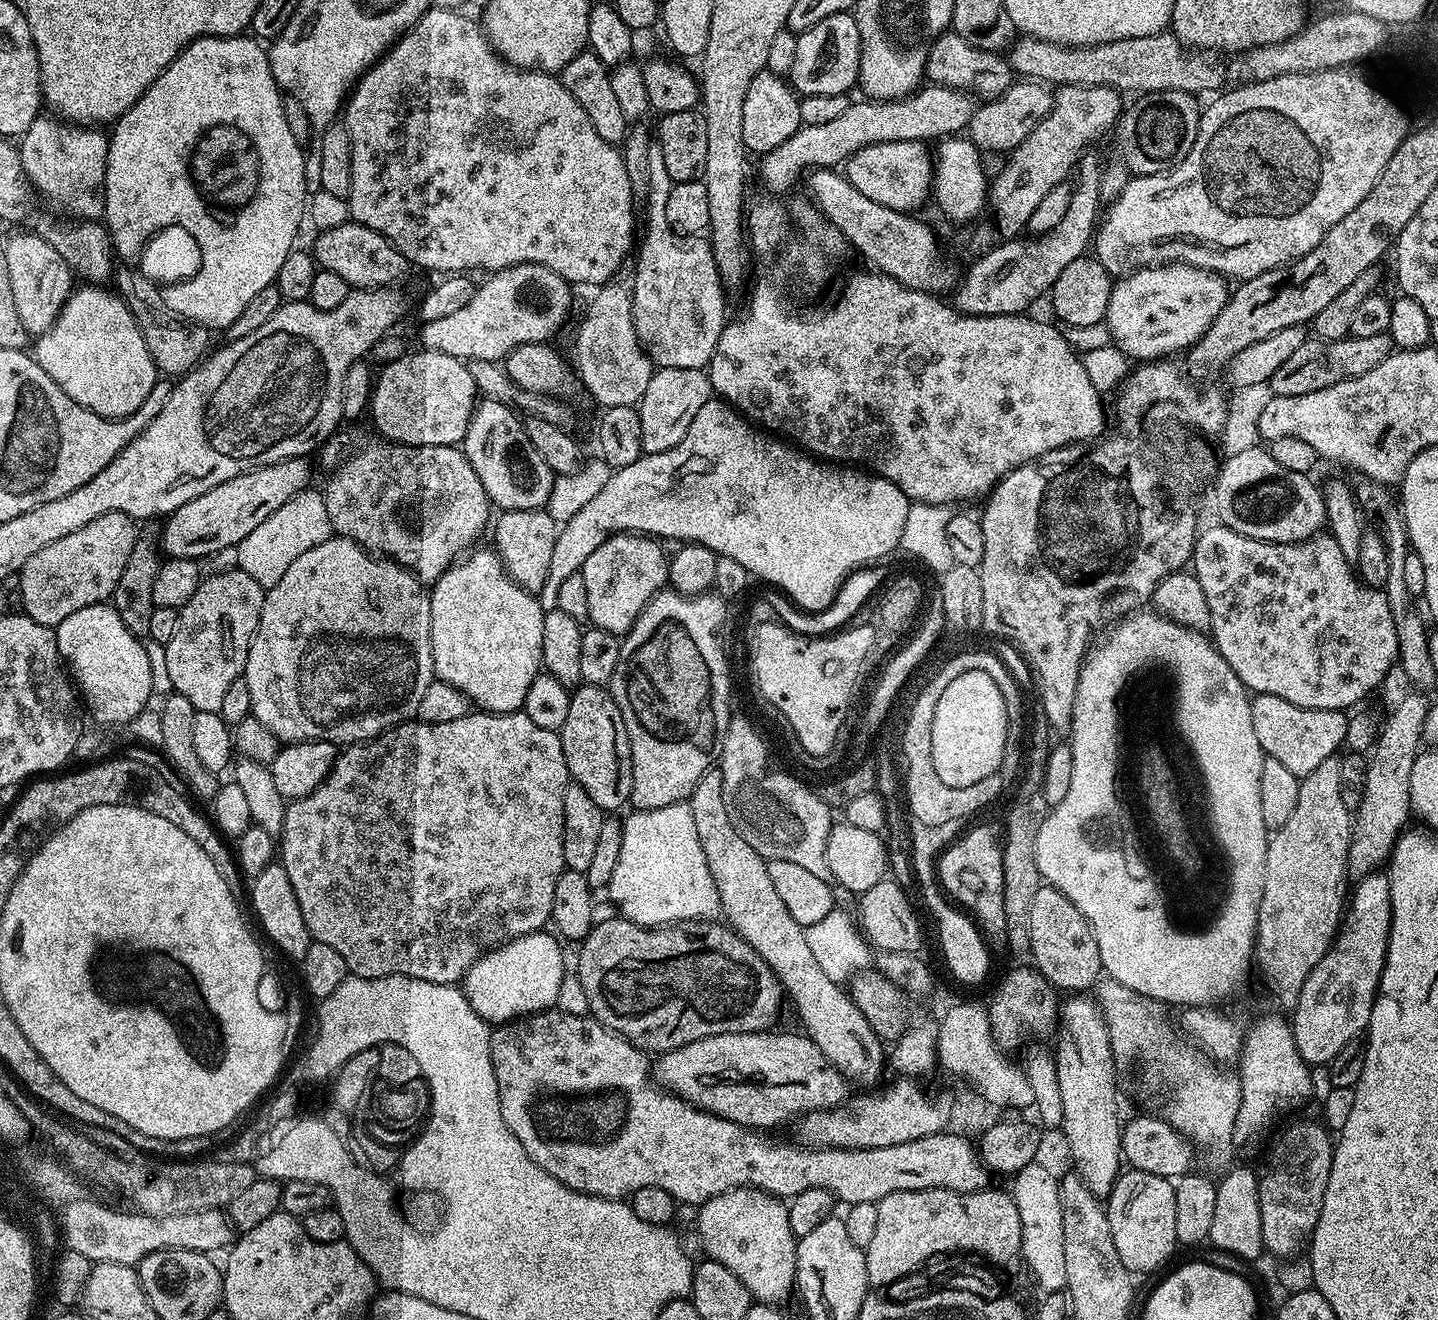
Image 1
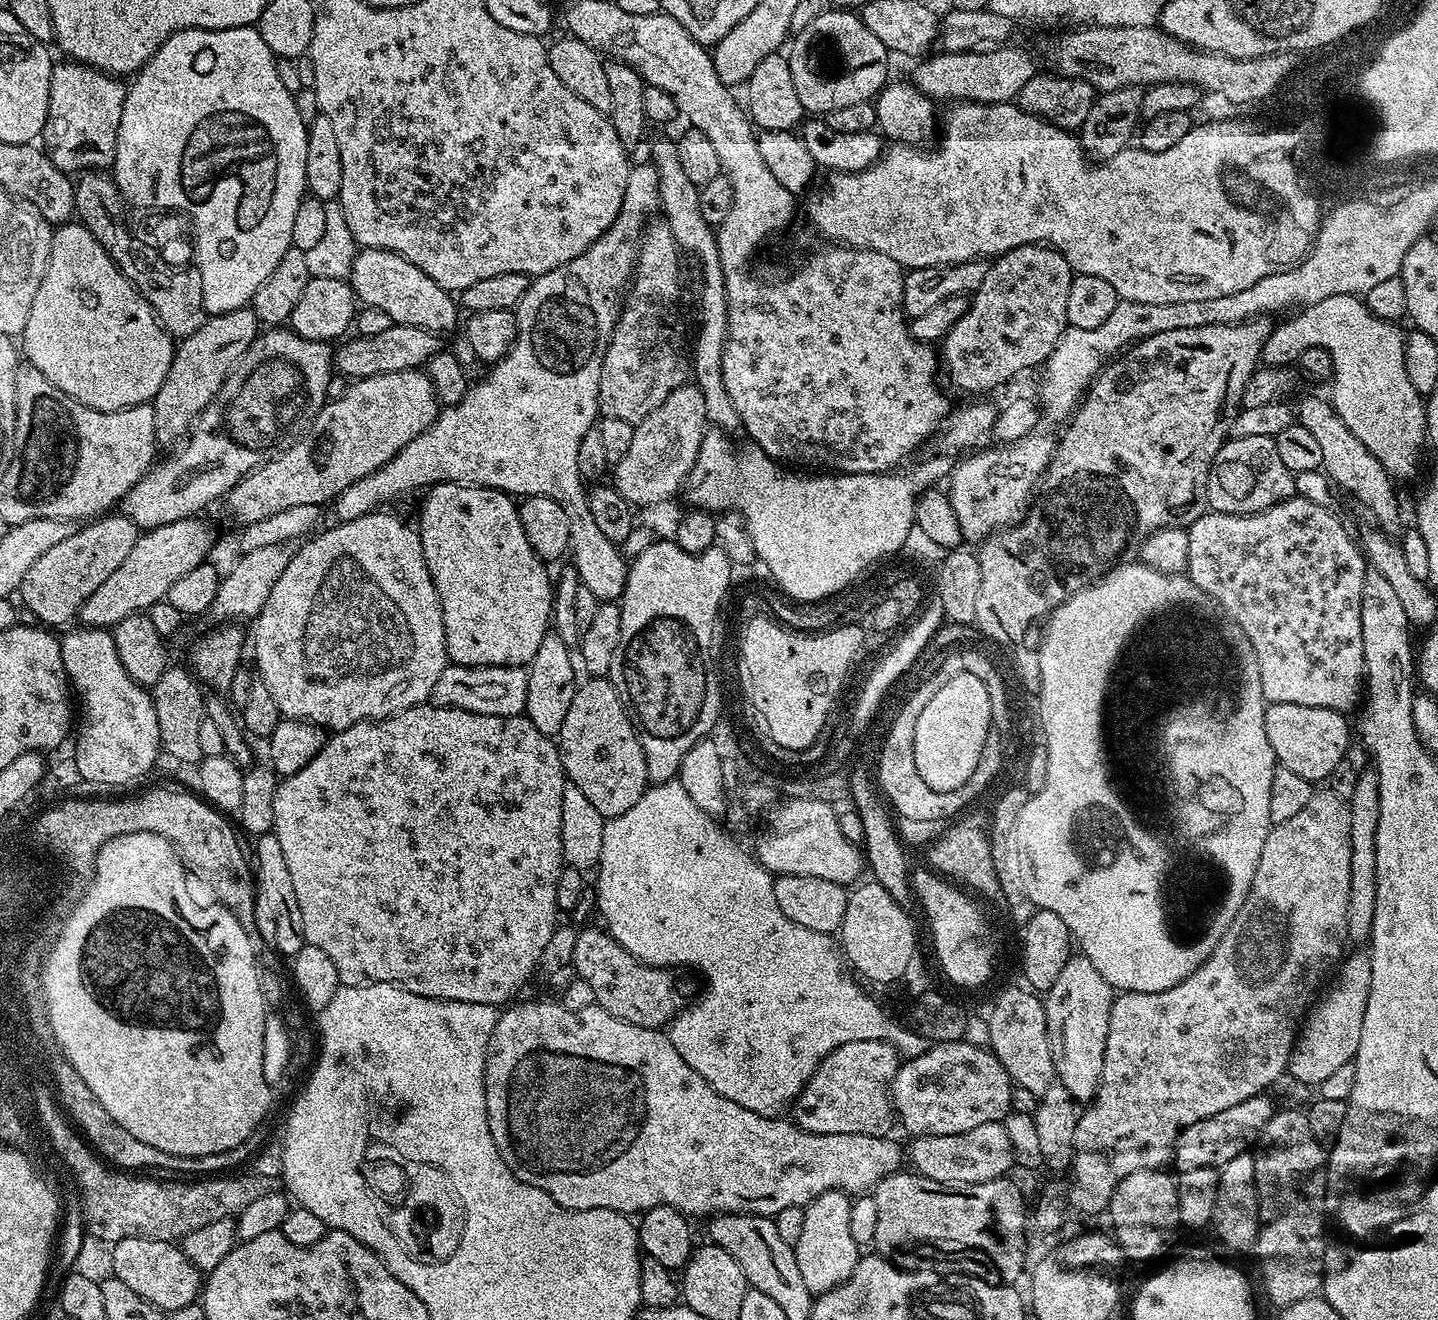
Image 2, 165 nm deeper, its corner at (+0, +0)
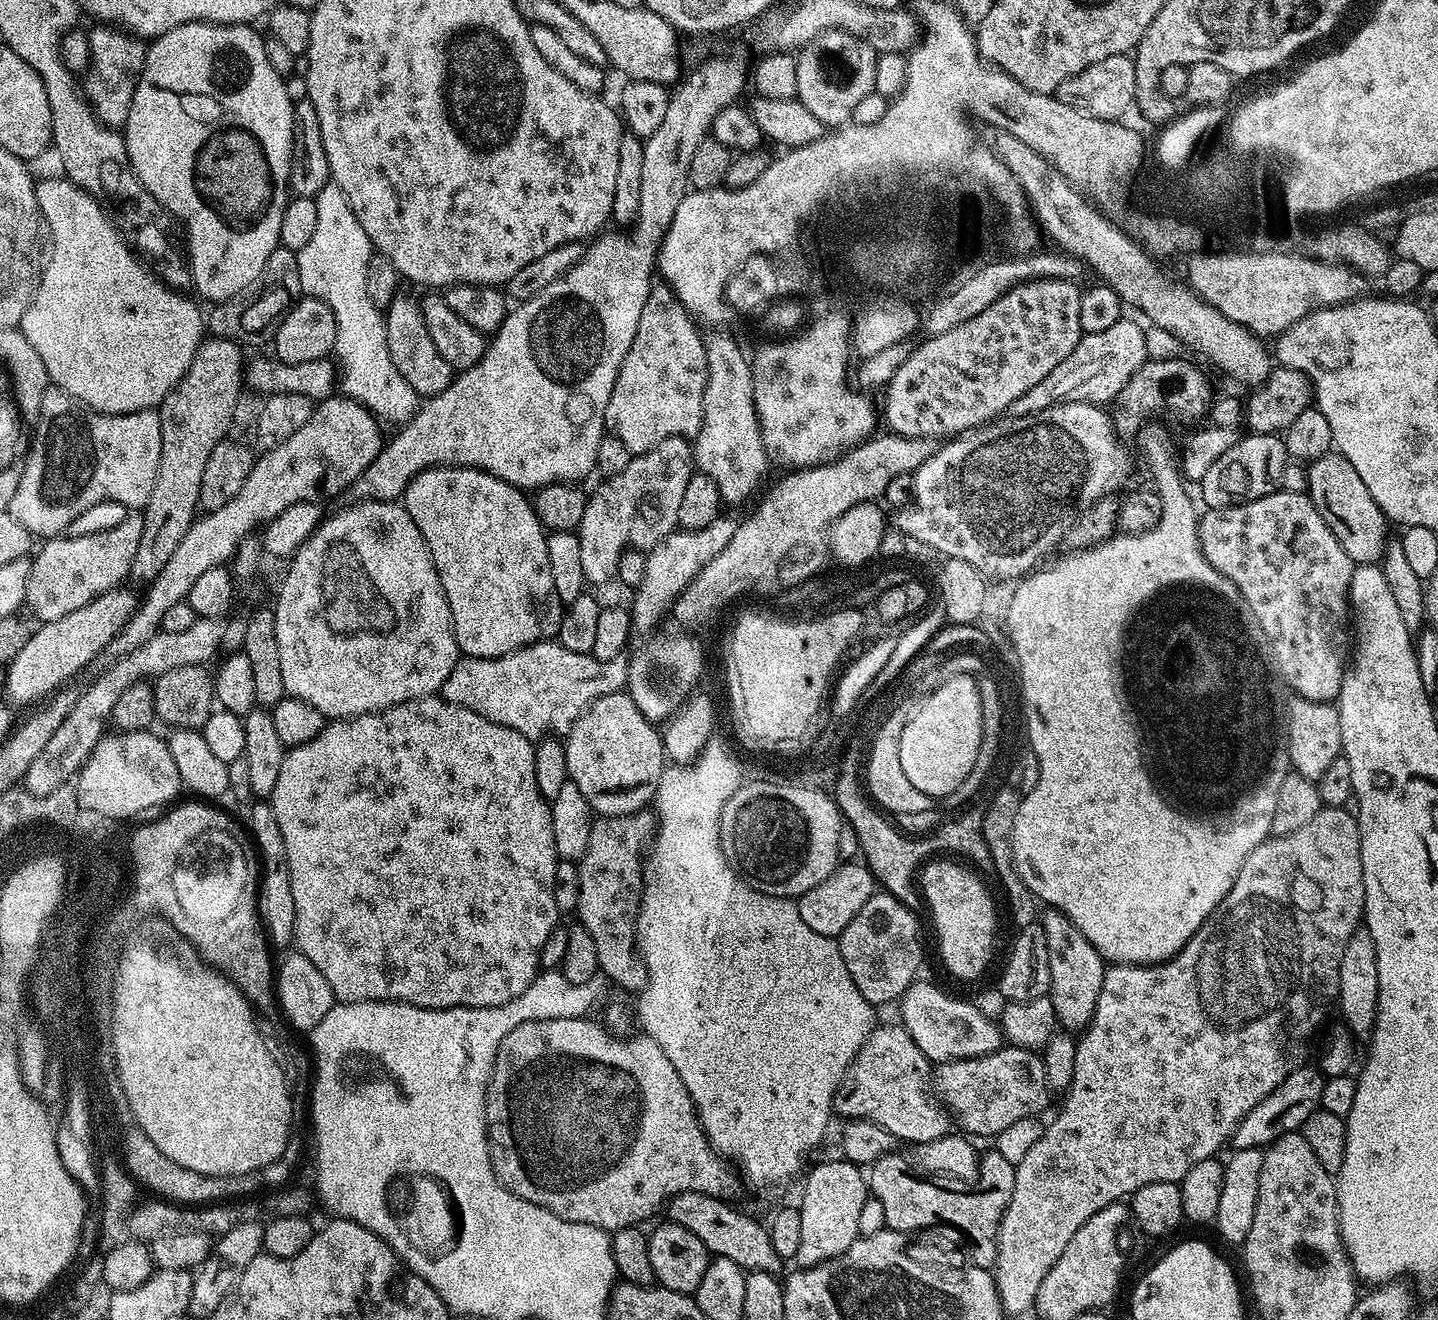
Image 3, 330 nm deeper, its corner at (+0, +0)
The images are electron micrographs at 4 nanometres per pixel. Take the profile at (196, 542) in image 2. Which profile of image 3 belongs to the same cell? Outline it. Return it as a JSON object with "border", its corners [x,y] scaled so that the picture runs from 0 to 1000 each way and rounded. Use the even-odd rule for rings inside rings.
{"border":[[[84,444],[65,453],[65,456],[57,459],[57,462],[46,465],[46,468],[30,470],[28,477],[20,481],[18,489],[15,489],[15,492],[13,492],[13,495],[4,504],[3,509],[6,510],[3,512],[3,524],[6,527],[5,530],[9,534],[24,534],[45,520],[49,512],[54,511],[72,491],[73,493],[77,489],[78,484],[94,465],[95,457],[96,452],[89,444]]]}

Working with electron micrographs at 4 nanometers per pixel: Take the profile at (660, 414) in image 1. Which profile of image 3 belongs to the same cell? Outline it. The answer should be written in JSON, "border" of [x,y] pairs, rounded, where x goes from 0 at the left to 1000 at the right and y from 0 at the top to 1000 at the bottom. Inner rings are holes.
{"border":[[[475,330],[463,332],[463,335],[458,335],[455,341],[440,345],[435,356],[429,361],[424,361],[420,367],[409,376],[409,383],[405,389],[405,395],[402,401],[405,414],[405,435],[410,443],[420,442],[428,437],[428,430],[432,421],[439,417],[454,415],[458,409],[463,408],[471,398],[471,383],[474,380],[474,374],[477,372],[477,365],[480,365],[483,357],[483,339]]]}

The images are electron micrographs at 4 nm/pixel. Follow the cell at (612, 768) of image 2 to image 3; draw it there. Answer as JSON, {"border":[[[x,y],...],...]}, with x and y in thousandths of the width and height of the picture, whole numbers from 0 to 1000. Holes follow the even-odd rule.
{"border":[[[437,523],[421,526],[412,531],[411,535],[398,548],[392,565],[396,592],[405,598],[405,605],[408,605],[414,618],[435,618],[450,613],[454,608],[458,592],[463,581],[462,559],[460,552],[449,544],[446,538],[444,538]]]}

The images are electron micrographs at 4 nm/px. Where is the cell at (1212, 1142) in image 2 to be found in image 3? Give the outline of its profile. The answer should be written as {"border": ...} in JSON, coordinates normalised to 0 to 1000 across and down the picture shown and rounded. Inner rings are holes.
{"border":[[[915,808],[900,811],[888,824],[883,826],[883,829],[880,829],[880,832],[878,832],[878,835],[875,835],[875,838],[872,838],[869,844],[866,844],[866,847],[861,850],[861,853],[857,857],[856,869],[880,870],[894,859],[904,858],[908,847],[911,847],[911,844],[914,844],[918,839],[921,817],[921,813]]]}

